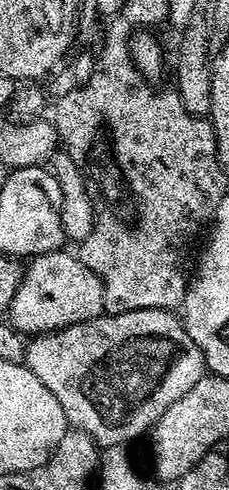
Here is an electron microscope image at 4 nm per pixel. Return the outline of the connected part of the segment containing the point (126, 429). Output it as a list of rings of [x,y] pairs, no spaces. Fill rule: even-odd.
[[[132,309],[126,313],[110,313],[90,321],[69,325],[65,329],[57,329],[53,333],[30,336],[23,349],[23,363],[37,376],[39,383],[43,383],[43,387],[47,387],[47,391],[51,391],[51,395],[55,395],[55,399],[59,399],[59,407],[63,407],[66,422],[72,428],[82,429],[84,433],[91,435],[101,447],[125,447],[128,446],[128,441],[133,441],[136,437],[144,438],[152,430],[159,415],[163,411],[167,411],[167,407],[171,407],[171,403],[175,403],[175,399],[187,395],[187,391],[191,391],[191,387],[195,387],[195,383],[199,383],[199,379],[206,376],[207,373],[203,355],[199,351],[199,347],[195,347],[191,335],[187,335],[185,322],[176,312],[168,309]]]

